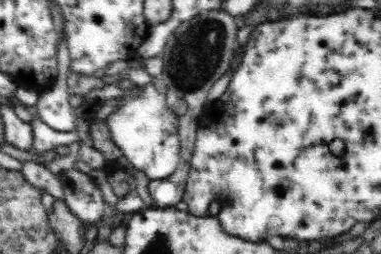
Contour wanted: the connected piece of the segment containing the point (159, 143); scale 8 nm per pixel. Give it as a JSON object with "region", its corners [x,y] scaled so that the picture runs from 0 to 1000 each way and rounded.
{"region":[[[399,327],[367,343],[362,378],[333,378],[312,429],[291,445],[270,484],[289,516],[297,563],[312,575],[328,626],[375,677],[391,705],[433,713],[454,689],[472,630],[472,551],[465,520],[467,457],[446,429],[454,382],[423,366]]]}

